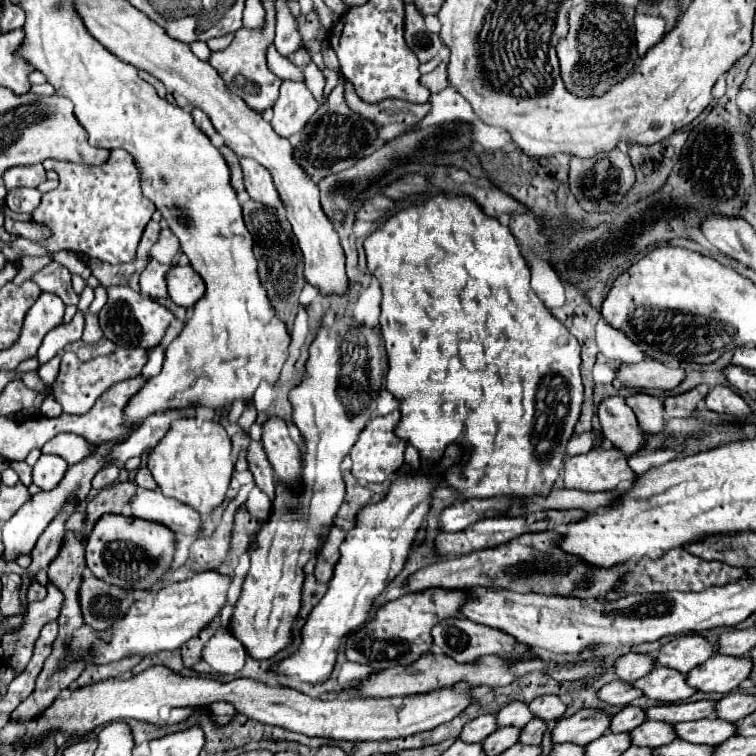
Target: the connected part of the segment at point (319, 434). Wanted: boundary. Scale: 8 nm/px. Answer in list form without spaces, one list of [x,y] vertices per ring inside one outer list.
[[[346,314],[342,320],[334,320],[332,328],[320,326],[316,338],[312,340],[312,344],[310,344],[310,348],[308,348],[308,360],[306,360],[306,364],[304,364],[304,380],[302,380],[294,390],[290,390],[290,394],[288,394],[288,400],[290,400],[290,404],[292,404],[292,420],[294,420],[296,428],[300,430],[300,438],[302,438],[302,444],[304,444],[304,448],[302,448],[300,492],[292,492],[290,486],[286,486],[286,484],[282,484],[280,480],[276,480],[276,498],[274,498],[274,502],[272,502],[272,514],[270,514],[268,522],[262,524],[262,528],[260,528],[260,530],[256,532],[256,536],[254,536],[254,542],[252,542],[252,544],[254,544],[254,552],[252,552],[252,556],[250,556],[250,572],[248,572],[246,578],[244,578],[242,592],[240,592],[238,602],[234,604],[234,612],[232,612],[232,616],[230,616],[230,626],[228,626],[230,632],[242,642],[242,646],[244,646],[246,652],[248,652],[248,656],[252,656],[254,660],[268,660],[268,658],[276,656],[278,652],[286,650],[286,648],[292,644],[292,630],[294,630],[294,622],[296,622],[296,618],[298,618],[300,604],[302,604],[304,564],[306,564],[310,558],[316,558],[316,556],[318,556],[318,552],[320,552],[320,548],[322,548],[322,544],[324,544],[324,540],[326,540],[326,536],[328,536],[328,530],[330,530],[330,526],[332,526],[332,522],[334,522],[334,516],[336,516],[338,508],[340,508],[342,502],[344,502],[344,478],[342,478],[342,474],[340,474],[340,464],[342,464],[342,460],[350,454],[350,448],[354,446],[358,434],[364,430],[366,422],[374,416],[376,398],[378,398],[378,392],[380,392],[382,386],[384,386],[384,376],[386,376],[386,356],[384,356],[384,348],[382,348],[382,338],[380,338],[380,334],[378,334],[376,330],[372,330],[372,328],[368,328],[368,326],[364,326],[364,324],[360,324],[360,322],[356,322],[354,316],[348,316],[348,314]]]

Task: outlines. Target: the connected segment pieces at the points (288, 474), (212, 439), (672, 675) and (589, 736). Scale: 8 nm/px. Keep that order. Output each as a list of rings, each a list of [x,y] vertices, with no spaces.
[[[270,416],[264,426],[262,426],[262,444],[264,444],[264,450],[268,454],[268,462],[272,464],[274,472],[278,478],[298,478],[298,446],[290,434],[288,434],[288,426],[282,418],[278,416]]]
[[[182,418],[172,424],[168,434],[150,452],[148,468],[164,496],[194,508],[202,516],[208,516],[226,498],[230,474],[234,470],[230,450],[230,436],[216,420],[200,422],[196,418]]]
[[[654,668],[648,676],[634,682],[636,688],[644,692],[644,696],[654,698],[658,702],[682,702],[696,694],[698,690],[686,684],[686,676],[678,670],[670,668]]]
[[[582,708],[574,716],[558,720],[556,728],[552,730],[552,740],[554,744],[572,742],[572,744],[586,746],[592,740],[600,738],[610,728],[610,720],[612,716],[604,710]]]

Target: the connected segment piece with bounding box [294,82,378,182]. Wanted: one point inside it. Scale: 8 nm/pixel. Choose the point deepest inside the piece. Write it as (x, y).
(333, 140)

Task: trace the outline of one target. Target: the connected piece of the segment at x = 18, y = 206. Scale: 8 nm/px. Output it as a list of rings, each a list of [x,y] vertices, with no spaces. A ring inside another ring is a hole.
[[[16,188],[8,192],[6,206],[14,212],[32,212],[38,206],[40,198],[42,194],[38,188]]]

